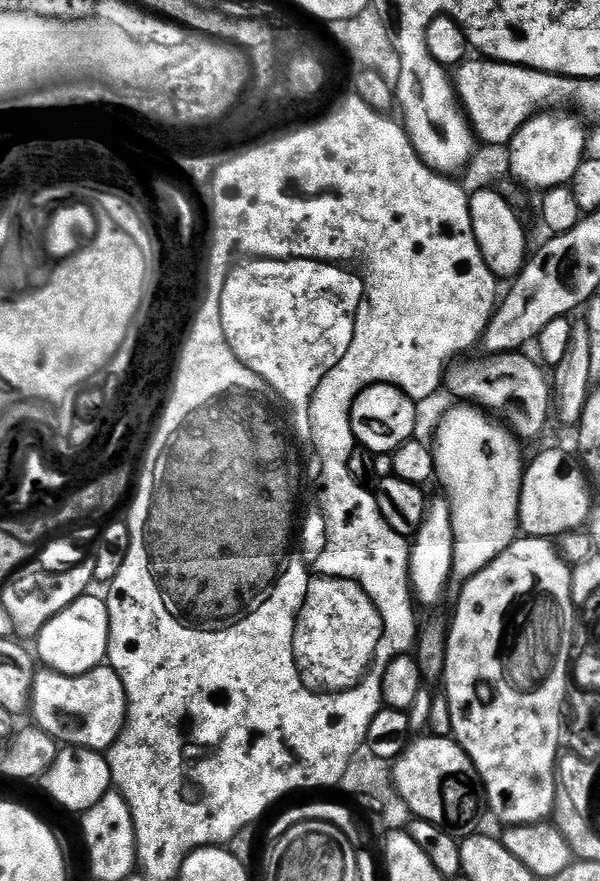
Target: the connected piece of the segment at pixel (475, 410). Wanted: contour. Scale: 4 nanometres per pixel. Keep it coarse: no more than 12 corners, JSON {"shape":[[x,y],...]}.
{"shape":[[479,407],[452,408],[434,443],[449,492],[452,573],[517,540],[521,441]]}

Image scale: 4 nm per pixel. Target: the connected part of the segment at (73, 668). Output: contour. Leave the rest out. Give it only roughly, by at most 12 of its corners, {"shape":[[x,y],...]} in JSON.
{"shape":[[91,594],[46,621],[39,663],[81,676],[108,659],[107,603]]}

